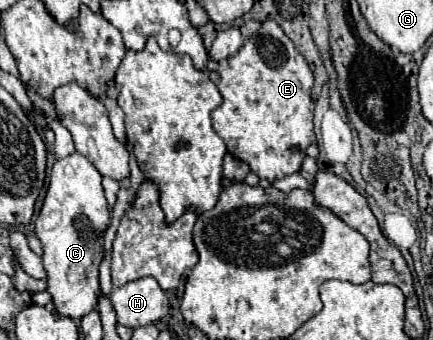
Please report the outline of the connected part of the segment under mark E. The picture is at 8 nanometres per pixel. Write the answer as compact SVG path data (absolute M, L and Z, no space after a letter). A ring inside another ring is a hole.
M264 21L258 35L252 35L234 57L220 61L220 83L218 89L222 93L222 105L214 109L212 123L214 131L224 139L228 153L246 161L250 169L270 183L300 171L300 165L306 157L306 147L316 143L314 127L312 127L312 99L310 89L314 83L312 71L306 59L298 53L294 43L284 35L276 21Z

